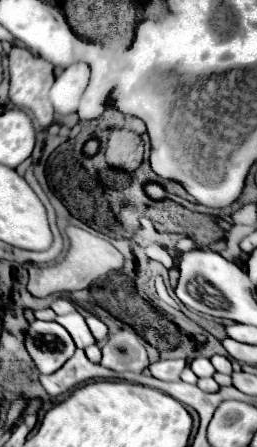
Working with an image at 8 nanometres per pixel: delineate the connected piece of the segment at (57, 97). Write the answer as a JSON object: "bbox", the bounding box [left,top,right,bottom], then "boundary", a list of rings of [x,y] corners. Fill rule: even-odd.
{"bbox":[51,62,89,114],"boundary":[[[85,62],[71,64],[65,68],[51,88],[51,104],[57,114],[73,114],[77,112],[79,100],[87,88],[89,82],[89,66]]]}

